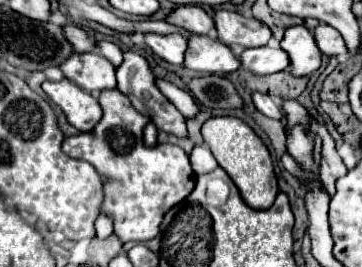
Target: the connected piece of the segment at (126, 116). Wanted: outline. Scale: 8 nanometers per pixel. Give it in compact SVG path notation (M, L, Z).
M104 89L98 101L104 109L100 123L90 133L66 137L62 149L70 157L88 161L104 177L102 213L112 215L114 233L120 241L148 241L160 233L164 213L190 195L196 177L188 155L178 145L146 147L142 143L142 129L150 119L138 113L124 93L118 89Z

